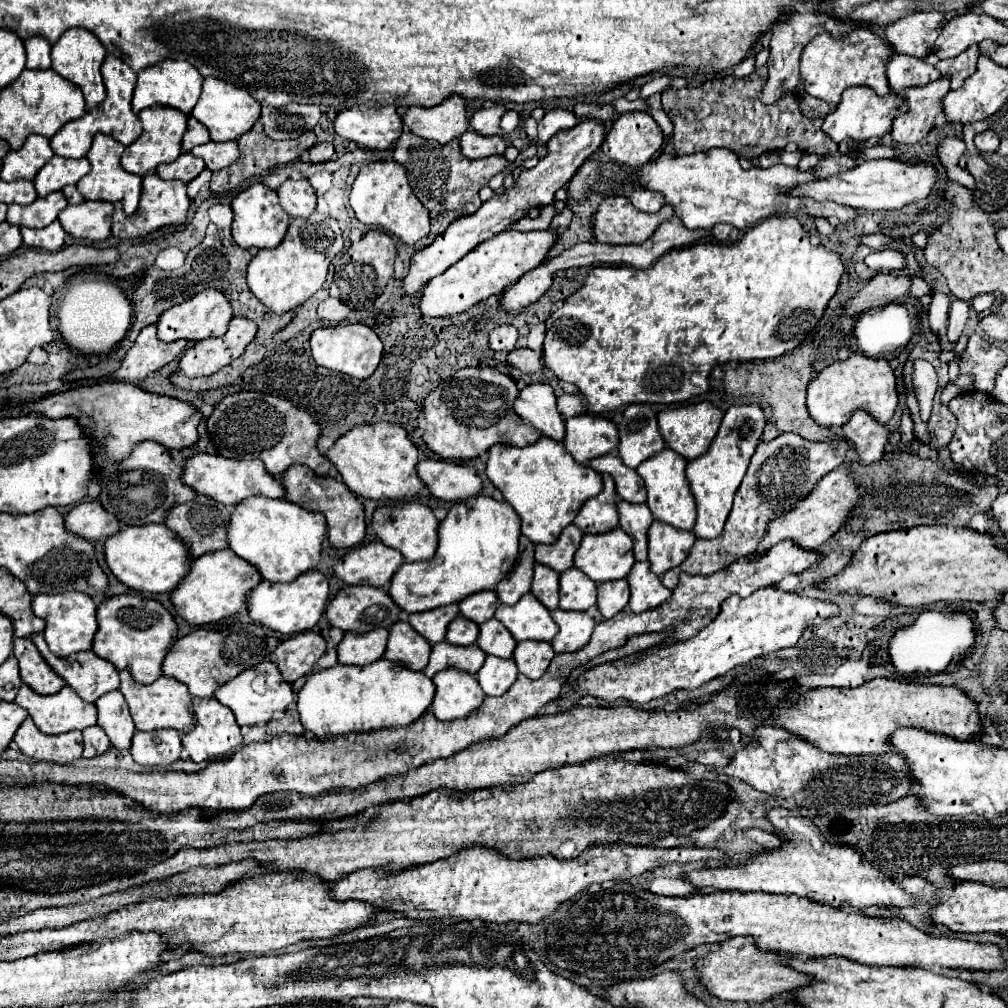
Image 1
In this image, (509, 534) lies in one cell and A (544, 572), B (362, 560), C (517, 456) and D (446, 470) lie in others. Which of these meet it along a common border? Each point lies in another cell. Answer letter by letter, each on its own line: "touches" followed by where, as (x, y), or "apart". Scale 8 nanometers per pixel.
A: apart
B: touches (393, 574)
C: touches (517, 515)
D: touches (467, 498)

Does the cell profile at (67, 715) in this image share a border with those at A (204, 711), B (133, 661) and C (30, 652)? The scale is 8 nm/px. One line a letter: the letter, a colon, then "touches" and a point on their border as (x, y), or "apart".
A: apart
B: apart
C: touches (42, 693)

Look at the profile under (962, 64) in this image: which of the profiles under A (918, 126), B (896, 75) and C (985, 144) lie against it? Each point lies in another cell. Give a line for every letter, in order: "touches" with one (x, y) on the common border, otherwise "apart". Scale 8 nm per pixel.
A: touches (949, 80)
B: touches (938, 70)
C: apart

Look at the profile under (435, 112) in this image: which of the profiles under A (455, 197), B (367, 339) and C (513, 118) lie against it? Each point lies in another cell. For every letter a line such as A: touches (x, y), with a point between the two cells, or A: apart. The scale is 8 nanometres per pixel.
A: touches (429, 139)
B: apart
C: apart

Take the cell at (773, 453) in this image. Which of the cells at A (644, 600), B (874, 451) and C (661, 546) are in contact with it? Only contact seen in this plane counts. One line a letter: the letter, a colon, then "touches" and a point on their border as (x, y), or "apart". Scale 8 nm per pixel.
A: touches (665, 584)
B: touches (851, 443)
C: touches (682, 561)

